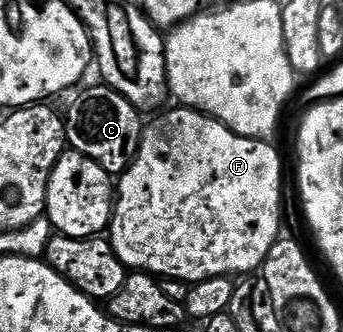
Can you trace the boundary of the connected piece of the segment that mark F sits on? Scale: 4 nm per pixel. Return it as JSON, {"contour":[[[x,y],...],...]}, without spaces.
{"contour":[[[185,107],[167,108],[154,122],[147,124],[142,131],[137,157],[126,172],[117,178],[114,216],[110,219],[108,240],[116,255],[126,264],[127,270],[141,271],[159,279],[171,277],[174,281],[193,283],[205,277],[230,277],[234,273],[250,275],[261,270],[266,264],[268,251],[280,240],[282,229],[282,157],[270,146],[269,140],[253,141],[251,137],[241,137],[233,133],[227,125],[221,125],[214,117],[199,113],[197,109]]]}

